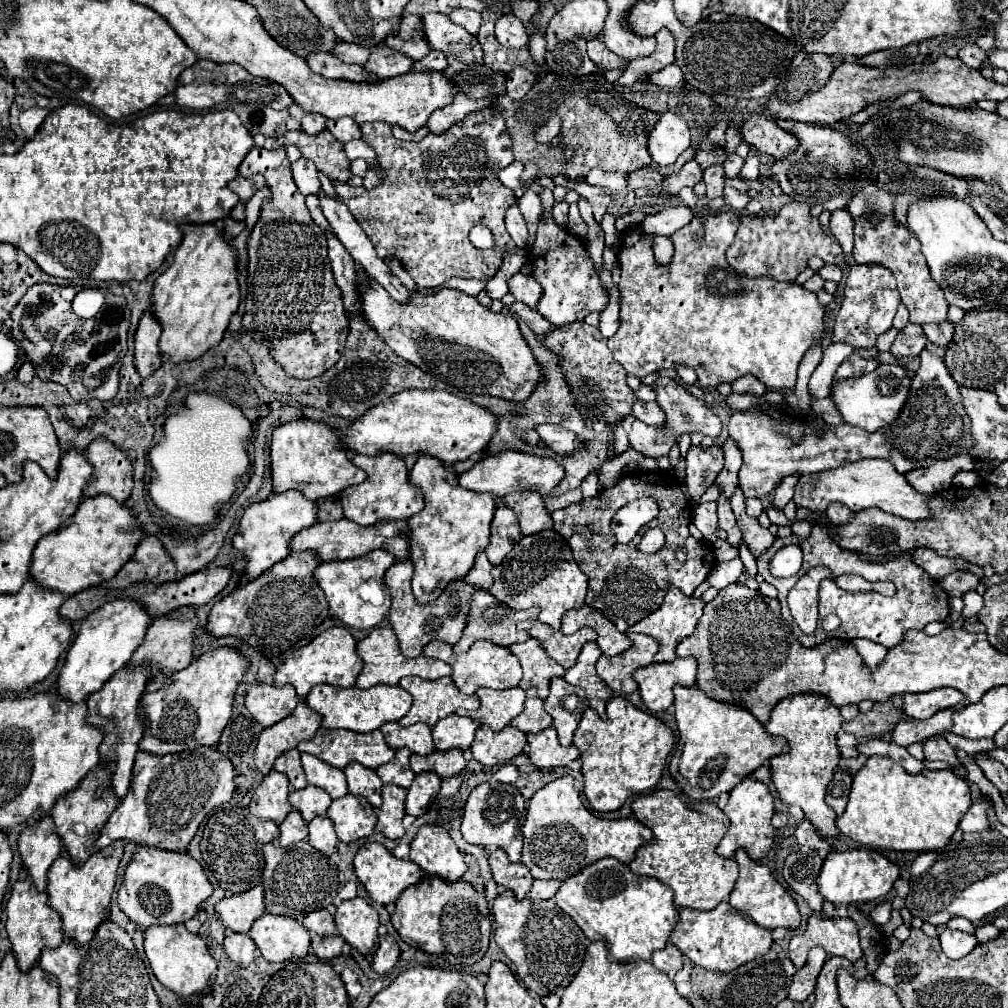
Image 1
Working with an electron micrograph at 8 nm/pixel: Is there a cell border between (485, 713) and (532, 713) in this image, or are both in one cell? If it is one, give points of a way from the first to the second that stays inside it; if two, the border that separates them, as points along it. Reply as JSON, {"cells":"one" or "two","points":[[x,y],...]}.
{"cells":"two","points":[[510,724],[512,722],[512,719],[514,719],[514,717],[518,717],[518,715],[523,711],[524,701],[526,698],[525,690]]}

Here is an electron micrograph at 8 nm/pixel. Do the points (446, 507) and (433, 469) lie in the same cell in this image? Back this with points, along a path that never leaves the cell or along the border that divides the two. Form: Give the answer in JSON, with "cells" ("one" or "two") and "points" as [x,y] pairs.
{"cells":"one","points":[[440,488]]}

